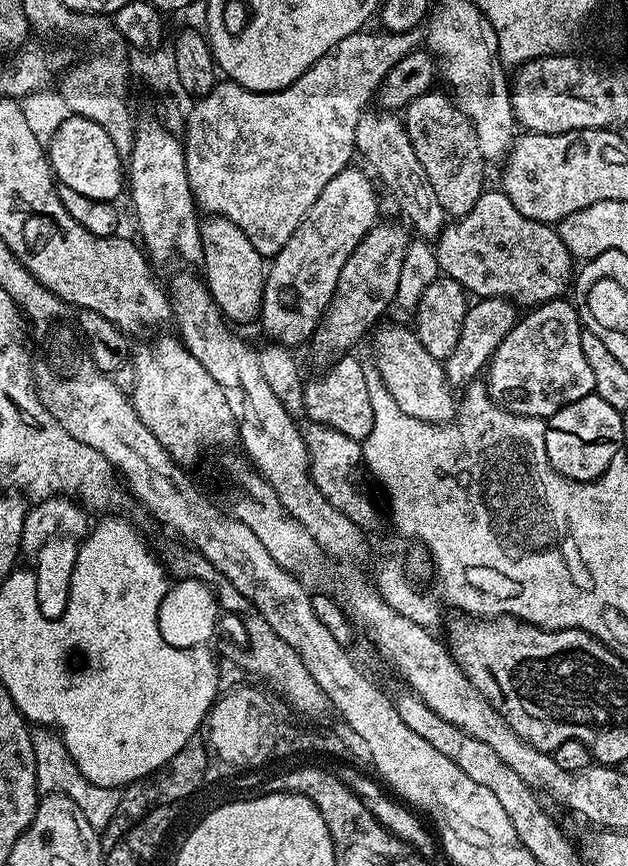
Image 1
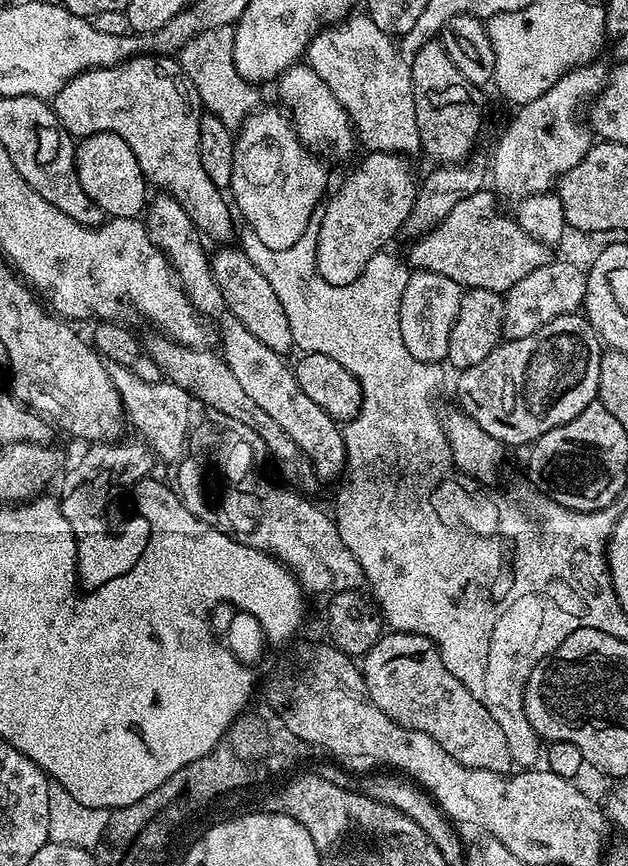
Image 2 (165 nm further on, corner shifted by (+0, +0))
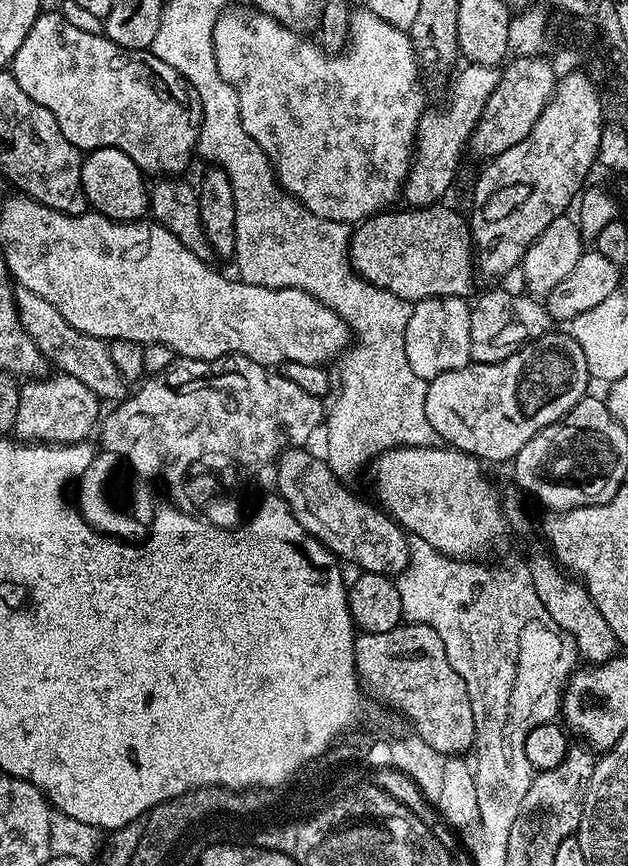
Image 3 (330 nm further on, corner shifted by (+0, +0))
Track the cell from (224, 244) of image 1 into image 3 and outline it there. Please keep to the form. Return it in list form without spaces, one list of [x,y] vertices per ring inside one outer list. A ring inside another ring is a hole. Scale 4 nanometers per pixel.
[[[44,10],[34,22],[30,34],[26,34],[26,42],[18,46],[10,71],[18,86],[22,86],[38,106],[46,106],[46,110],[54,114],[58,130],[66,134],[66,142],[75,148],[117,148],[131,158],[141,172],[152,178],[179,177],[194,157],[202,119],[200,101],[178,70],[166,66],[166,62],[151,50],[123,48],[103,34],[86,34],[70,26],[59,11]]]

